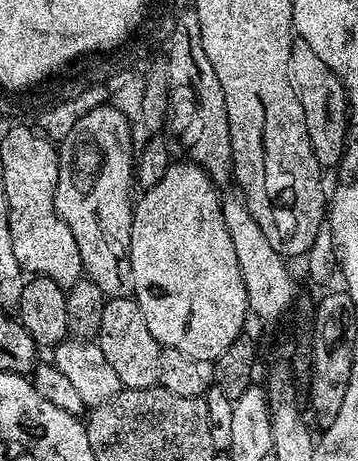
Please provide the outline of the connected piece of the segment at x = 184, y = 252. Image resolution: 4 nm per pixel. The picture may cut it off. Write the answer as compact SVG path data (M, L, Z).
M190 161L172 162L171 168L157 181L157 185L146 188L142 192L143 196L138 196L137 202L133 207L131 217L131 268L133 269L133 285L135 286L134 298L137 305L141 305L141 313L145 317L145 325L149 325L149 333L153 333L155 340L163 347L181 349L189 357L193 357L199 363L211 363L233 345L233 341L238 335L244 334L245 327L243 322L249 319L247 309L247 294L245 293L245 281L241 273L241 265L237 265L237 253L233 249L233 241L229 237L229 229L225 229L225 217L223 216L223 205L221 195L218 195L216 184L212 183L197 164Z

